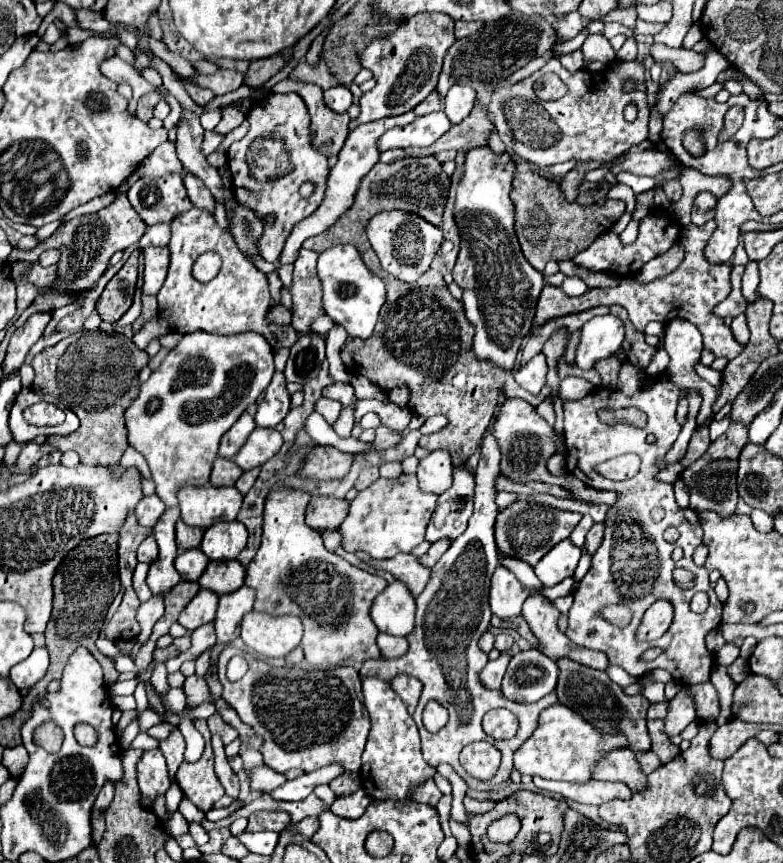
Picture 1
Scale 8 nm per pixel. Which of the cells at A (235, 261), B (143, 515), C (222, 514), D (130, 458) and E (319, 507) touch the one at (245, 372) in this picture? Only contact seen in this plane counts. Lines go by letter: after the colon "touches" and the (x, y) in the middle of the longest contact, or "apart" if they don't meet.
A: touches (234, 334)
B: touches (160, 500)
C: touches (185, 486)
D: touches (144, 458)
E: apart

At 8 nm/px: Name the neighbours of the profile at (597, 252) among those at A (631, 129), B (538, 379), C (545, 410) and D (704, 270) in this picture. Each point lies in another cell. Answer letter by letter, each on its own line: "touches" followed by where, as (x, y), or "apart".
A: apart
B: apart
C: apart
D: touches (627, 278)

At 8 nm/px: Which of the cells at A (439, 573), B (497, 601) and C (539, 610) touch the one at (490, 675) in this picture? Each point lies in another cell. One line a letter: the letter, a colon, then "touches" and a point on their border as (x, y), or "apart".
A: touches (480, 683)
B: apart
C: apart

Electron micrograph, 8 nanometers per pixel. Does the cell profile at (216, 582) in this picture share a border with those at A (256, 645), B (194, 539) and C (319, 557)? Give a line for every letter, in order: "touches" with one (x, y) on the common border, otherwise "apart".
A: apart
B: apart
C: touches (244, 575)

